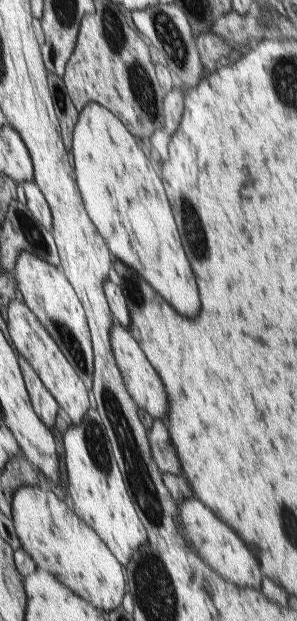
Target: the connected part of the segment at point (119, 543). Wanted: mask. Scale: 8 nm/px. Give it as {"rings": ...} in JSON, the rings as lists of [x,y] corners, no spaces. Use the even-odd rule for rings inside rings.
{"rings":[[[90,408],[80,423],[72,424],[66,430],[64,460],[68,471],[67,492],[77,518],[92,527],[118,559],[128,565],[131,555],[148,542],[147,528],[127,494],[106,430],[96,408]]]}

